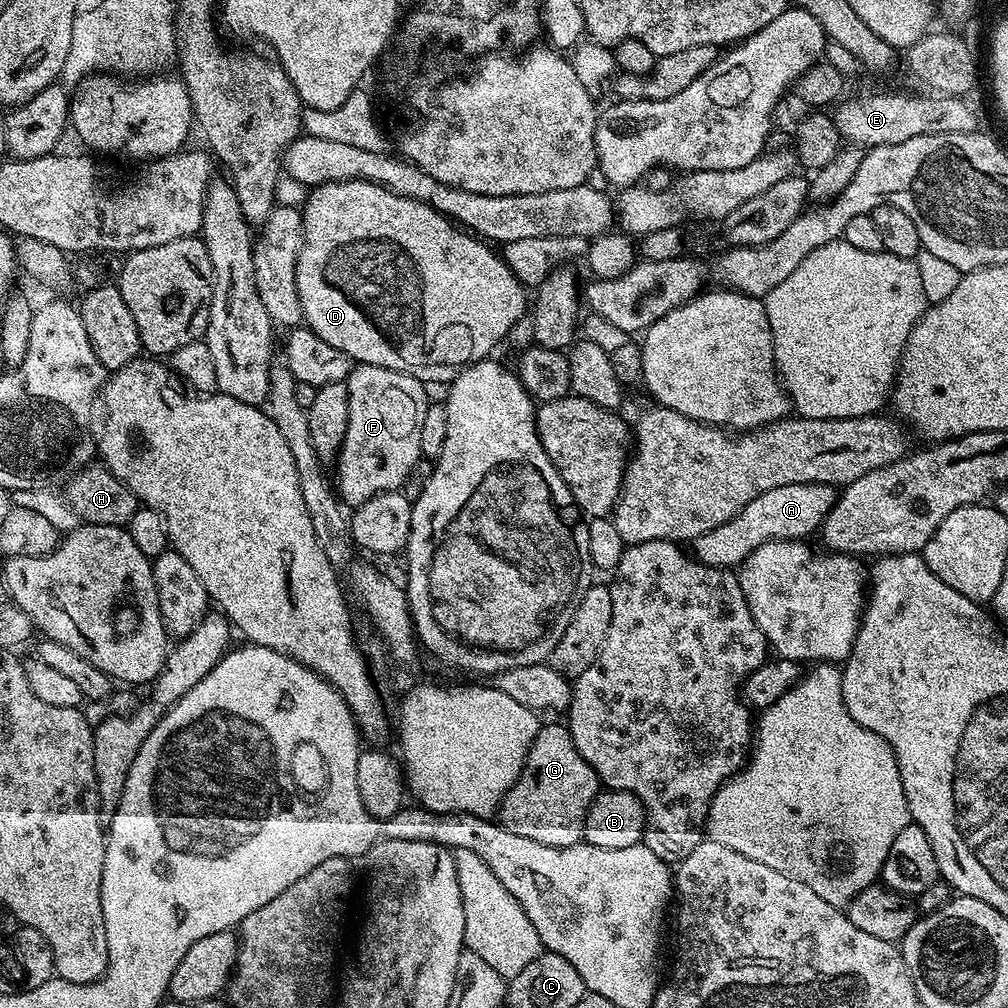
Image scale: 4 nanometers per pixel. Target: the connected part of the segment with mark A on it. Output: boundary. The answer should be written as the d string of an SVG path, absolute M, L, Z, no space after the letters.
M791 484L790 486L774 486L774 490L766 490L754 498L754 502L746 502L734 518L722 522L714 530L702 534L694 542L695 559L712 568L735 569L743 564L744 559L771 540L804 540L808 535L819 533L820 525L830 514L838 499L838 492L830 484Z

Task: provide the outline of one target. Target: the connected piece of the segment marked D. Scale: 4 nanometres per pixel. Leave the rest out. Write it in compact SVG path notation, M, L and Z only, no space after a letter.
M344 180L331 181L329 184L318 184L311 189L308 201L302 204L304 217L304 244L298 254L296 263L296 289L304 315L303 323L322 342L330 342L334 350L342 350L356 364L373 364L389 368L402 374L410 374L424 381L425 385L447 385L464 368L487 360L501 343L505 343L508 331L526 314L524 308L524 293L526 288L512 272L507 262L499 255L491 252L489 245L483 239L469 234L463 227L457 226L451 219L422 201L411 200L399 196L398 193L384 188L374 181Z

